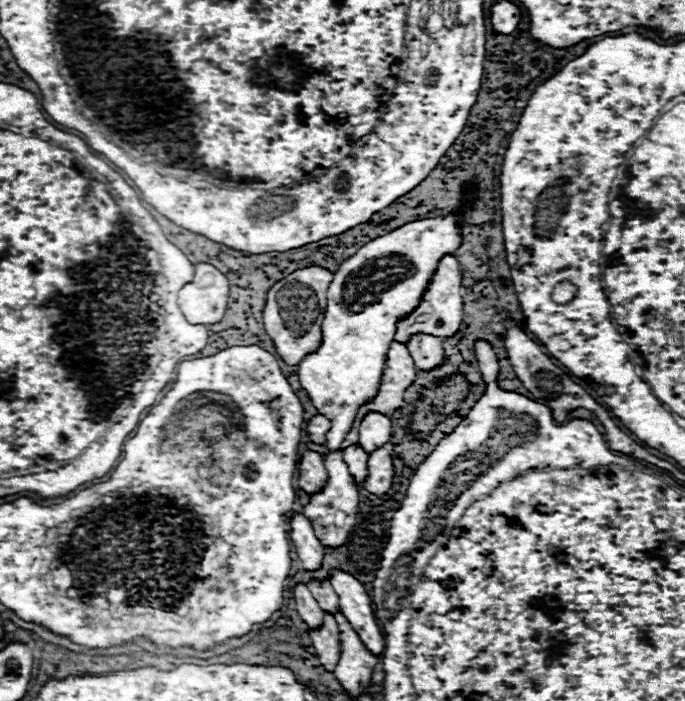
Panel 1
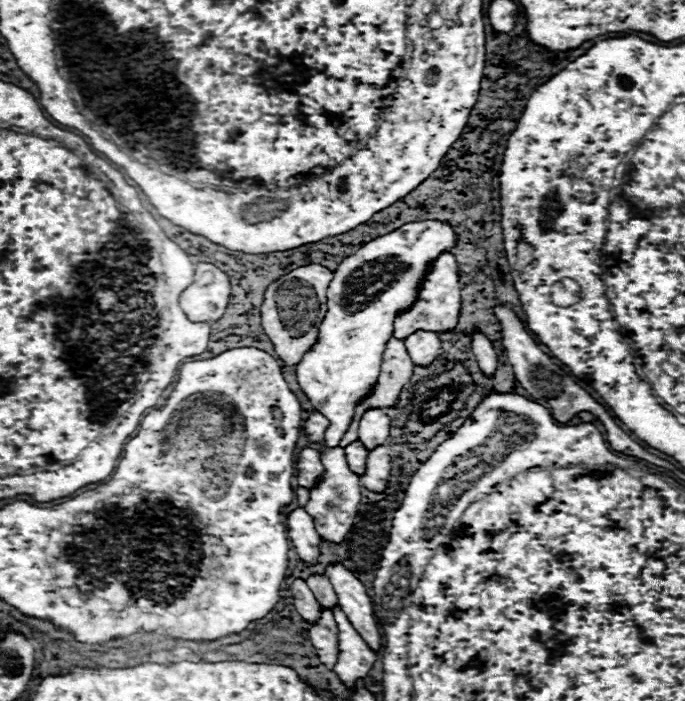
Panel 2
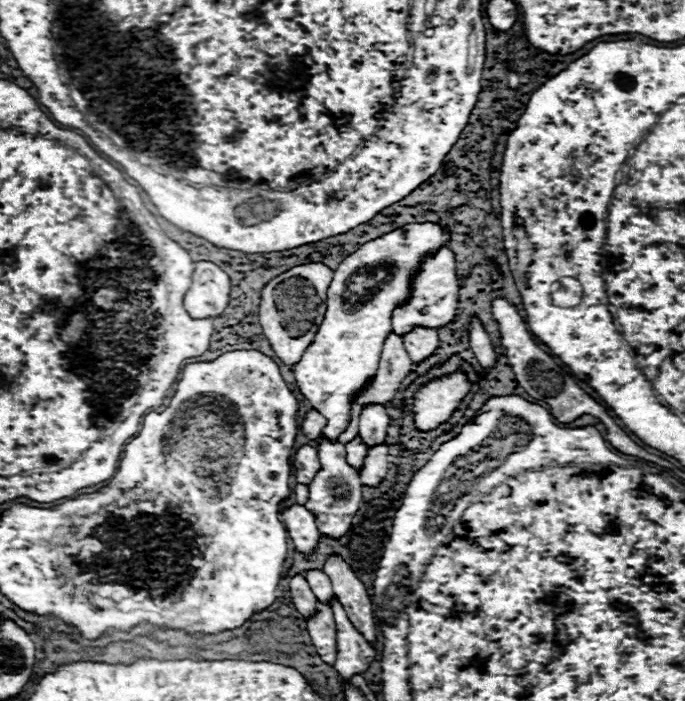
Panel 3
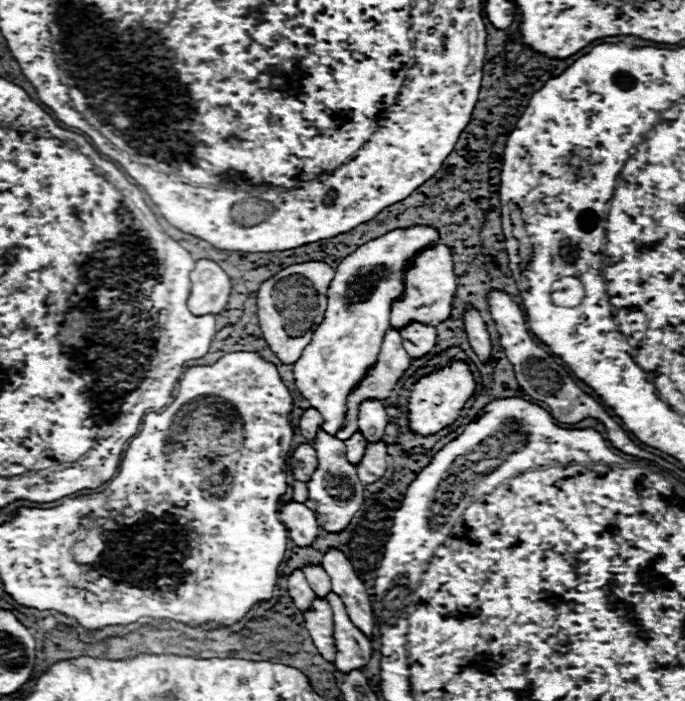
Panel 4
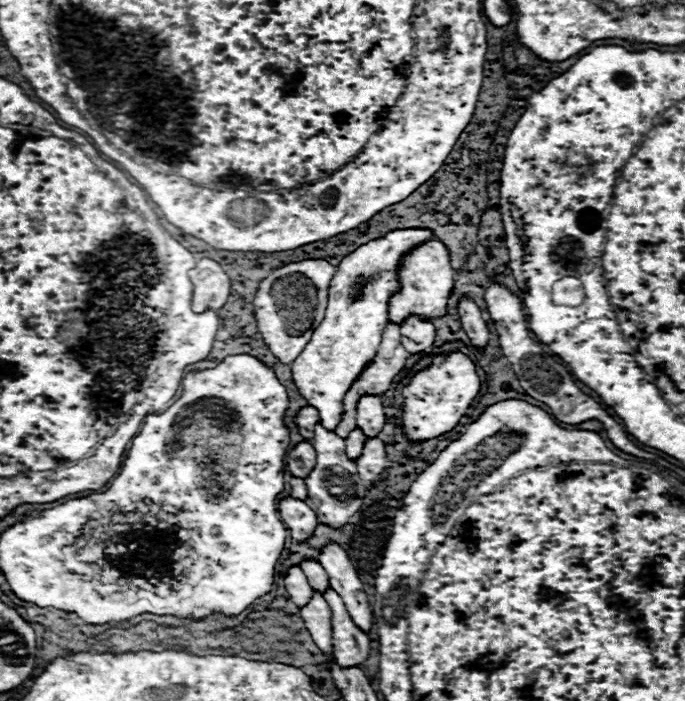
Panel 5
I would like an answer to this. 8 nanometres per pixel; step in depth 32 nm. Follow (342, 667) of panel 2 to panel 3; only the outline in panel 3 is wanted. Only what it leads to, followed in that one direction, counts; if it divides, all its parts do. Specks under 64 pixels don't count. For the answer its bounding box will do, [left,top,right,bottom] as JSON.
[332,596,376,680]

